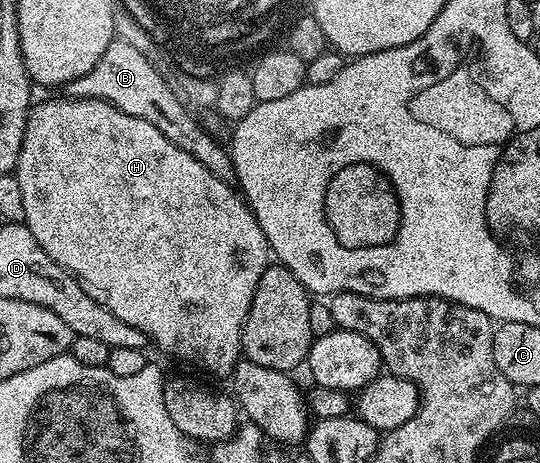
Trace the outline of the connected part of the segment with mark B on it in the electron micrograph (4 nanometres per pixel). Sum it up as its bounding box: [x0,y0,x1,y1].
[67,39,236,183]

